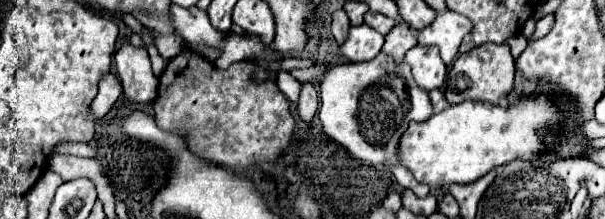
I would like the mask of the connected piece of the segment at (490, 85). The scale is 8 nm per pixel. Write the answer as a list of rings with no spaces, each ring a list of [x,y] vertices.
[[[483,44],[473,48],[467,54],[459,54],[445,80],[445,98],[449,104],[459,104],[463,100],[477,100],[499,104],[501,98],[507,98],[513,88],[513,56],[507,44]]]

